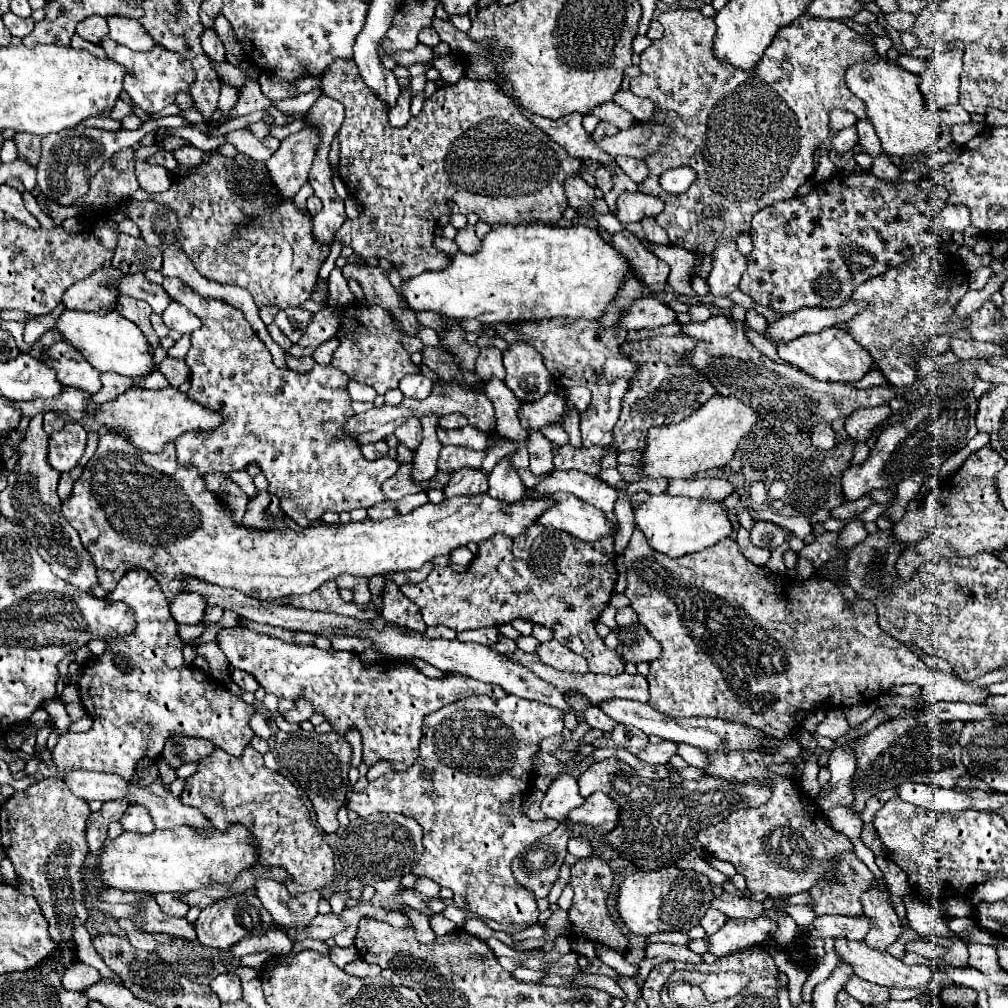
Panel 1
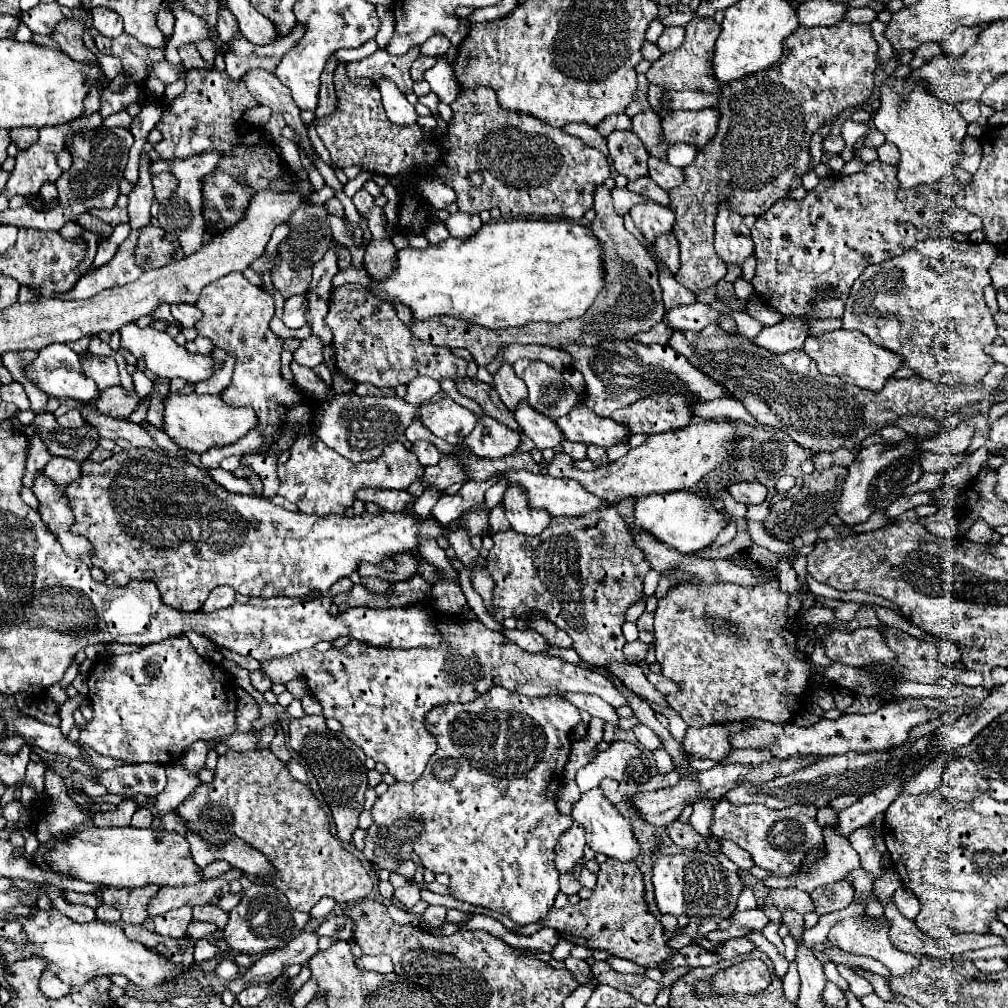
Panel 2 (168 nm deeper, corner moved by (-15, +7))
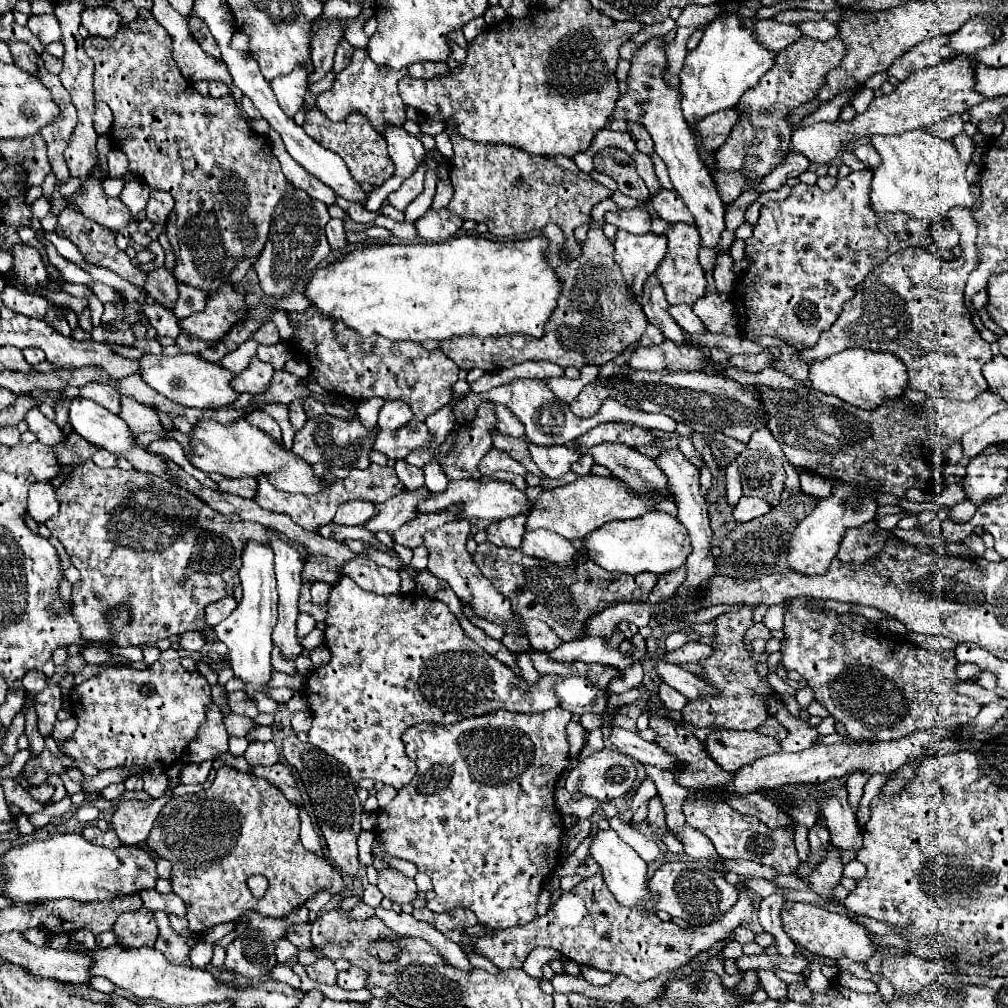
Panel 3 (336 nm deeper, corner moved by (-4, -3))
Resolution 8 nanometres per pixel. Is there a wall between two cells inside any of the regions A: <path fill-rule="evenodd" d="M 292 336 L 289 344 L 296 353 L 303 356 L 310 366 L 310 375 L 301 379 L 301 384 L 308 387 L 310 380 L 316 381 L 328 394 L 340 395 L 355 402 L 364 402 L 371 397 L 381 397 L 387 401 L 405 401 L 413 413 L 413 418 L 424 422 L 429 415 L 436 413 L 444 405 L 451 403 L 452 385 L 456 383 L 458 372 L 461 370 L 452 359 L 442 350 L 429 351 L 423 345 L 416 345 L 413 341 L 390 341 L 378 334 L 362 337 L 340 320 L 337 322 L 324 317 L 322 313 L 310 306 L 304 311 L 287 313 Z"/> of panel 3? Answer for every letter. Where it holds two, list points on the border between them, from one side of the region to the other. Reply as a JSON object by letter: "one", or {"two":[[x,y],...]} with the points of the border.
{"A":"one"}

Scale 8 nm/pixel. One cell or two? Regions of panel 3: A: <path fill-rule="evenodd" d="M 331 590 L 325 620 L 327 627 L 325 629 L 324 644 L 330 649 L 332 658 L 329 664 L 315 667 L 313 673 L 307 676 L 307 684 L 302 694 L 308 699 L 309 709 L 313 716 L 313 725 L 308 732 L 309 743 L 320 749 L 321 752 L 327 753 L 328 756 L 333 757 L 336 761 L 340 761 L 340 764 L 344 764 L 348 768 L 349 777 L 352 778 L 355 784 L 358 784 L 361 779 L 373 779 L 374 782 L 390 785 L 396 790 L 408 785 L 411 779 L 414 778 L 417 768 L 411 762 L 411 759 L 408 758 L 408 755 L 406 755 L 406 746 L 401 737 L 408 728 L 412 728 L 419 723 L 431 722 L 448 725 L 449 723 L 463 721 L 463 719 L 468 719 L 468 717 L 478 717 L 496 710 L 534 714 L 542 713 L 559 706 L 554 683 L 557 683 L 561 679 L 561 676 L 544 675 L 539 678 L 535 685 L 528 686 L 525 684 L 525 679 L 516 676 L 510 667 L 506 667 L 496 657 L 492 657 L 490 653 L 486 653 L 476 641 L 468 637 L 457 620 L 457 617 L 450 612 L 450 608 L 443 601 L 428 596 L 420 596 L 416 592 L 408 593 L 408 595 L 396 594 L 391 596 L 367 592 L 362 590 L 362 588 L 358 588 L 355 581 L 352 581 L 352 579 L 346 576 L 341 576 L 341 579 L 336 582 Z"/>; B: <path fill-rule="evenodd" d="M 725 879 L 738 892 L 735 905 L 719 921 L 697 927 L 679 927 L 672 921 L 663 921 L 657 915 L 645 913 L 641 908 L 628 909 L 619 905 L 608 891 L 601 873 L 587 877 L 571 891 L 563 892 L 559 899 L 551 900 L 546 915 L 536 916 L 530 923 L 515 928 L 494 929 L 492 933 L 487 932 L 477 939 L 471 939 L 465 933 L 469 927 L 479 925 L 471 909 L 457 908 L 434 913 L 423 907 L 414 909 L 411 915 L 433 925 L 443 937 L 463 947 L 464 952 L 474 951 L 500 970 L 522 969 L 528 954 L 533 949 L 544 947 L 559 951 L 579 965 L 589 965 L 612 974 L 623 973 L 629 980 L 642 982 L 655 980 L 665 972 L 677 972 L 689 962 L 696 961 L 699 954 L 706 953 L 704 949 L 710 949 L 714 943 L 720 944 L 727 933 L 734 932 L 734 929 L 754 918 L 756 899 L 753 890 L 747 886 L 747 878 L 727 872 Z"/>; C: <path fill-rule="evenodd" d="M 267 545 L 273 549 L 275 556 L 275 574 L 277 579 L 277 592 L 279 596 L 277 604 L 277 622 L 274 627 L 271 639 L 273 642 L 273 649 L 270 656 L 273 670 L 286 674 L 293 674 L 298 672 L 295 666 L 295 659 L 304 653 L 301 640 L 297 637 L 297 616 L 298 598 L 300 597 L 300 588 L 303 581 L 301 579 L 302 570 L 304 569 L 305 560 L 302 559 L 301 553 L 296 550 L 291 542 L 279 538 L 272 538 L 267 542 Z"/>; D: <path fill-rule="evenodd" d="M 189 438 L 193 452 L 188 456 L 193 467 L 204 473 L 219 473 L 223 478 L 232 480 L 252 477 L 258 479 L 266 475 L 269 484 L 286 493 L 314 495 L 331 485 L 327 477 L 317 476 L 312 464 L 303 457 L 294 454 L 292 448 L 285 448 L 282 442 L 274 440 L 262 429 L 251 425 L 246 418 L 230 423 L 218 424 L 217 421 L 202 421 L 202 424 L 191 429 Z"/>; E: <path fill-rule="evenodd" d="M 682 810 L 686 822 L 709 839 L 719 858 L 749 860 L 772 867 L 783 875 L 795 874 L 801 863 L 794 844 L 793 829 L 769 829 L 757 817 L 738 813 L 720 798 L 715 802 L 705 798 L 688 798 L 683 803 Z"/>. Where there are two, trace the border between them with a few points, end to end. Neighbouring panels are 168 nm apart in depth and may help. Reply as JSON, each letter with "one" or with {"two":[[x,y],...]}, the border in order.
{"A":"one","B":"one","C":{"two":[[273,645],[285,658],[293,661]]},"D":"one","E":"one"}

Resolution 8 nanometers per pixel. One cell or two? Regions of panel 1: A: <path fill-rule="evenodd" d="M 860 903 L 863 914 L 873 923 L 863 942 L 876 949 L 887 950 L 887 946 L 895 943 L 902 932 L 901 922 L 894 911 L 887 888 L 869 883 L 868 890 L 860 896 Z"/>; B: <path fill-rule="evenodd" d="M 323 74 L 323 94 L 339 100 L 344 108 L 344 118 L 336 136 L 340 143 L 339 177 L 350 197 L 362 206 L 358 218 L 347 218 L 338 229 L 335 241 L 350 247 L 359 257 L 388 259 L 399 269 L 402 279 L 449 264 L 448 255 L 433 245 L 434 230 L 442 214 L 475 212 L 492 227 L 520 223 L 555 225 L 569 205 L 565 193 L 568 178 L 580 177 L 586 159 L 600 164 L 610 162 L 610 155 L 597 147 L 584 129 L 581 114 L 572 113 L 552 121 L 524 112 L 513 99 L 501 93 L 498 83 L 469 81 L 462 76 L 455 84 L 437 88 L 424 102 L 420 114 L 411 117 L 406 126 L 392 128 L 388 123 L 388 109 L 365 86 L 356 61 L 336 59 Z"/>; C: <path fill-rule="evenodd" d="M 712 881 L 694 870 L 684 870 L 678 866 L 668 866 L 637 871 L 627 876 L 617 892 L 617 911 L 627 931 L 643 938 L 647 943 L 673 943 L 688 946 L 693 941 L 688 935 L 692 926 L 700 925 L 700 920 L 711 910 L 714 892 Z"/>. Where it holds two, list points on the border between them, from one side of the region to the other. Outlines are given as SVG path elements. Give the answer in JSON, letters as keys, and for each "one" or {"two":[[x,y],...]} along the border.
{"A":"one","B":{"two":[[525,112],[524,114],[536,126],[549,135],[569,155],[580,157],[583,160]]},"C":{"two":[[687,933],[676,930],[658,932],[648,935],[643,939]]}}

